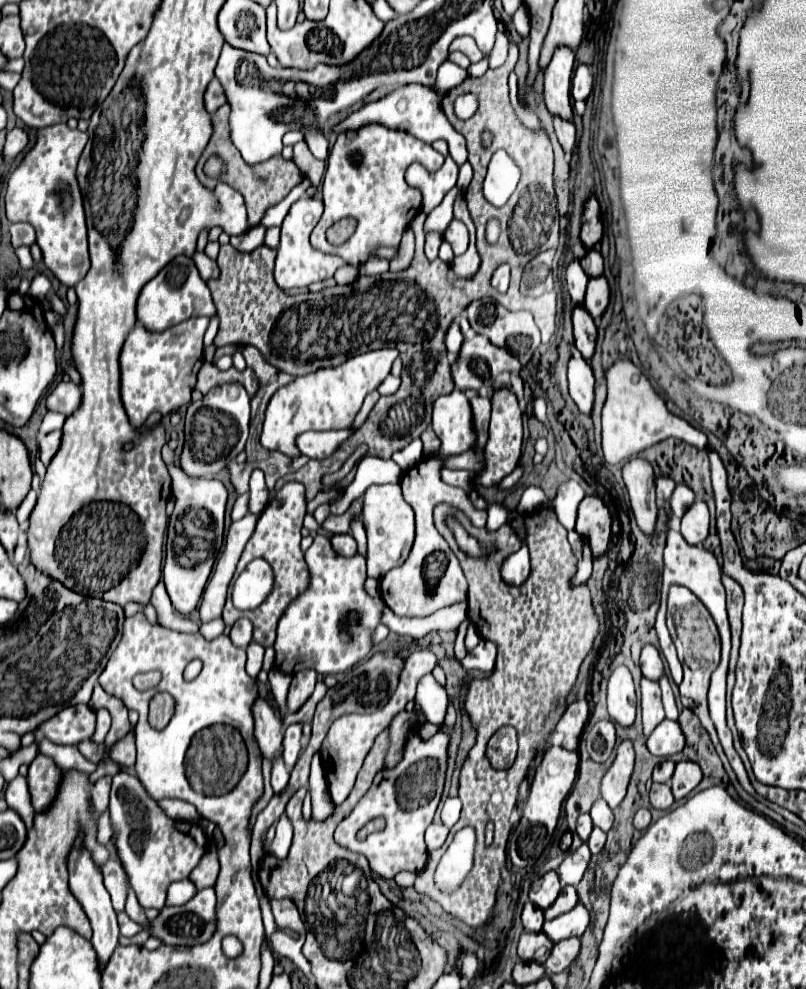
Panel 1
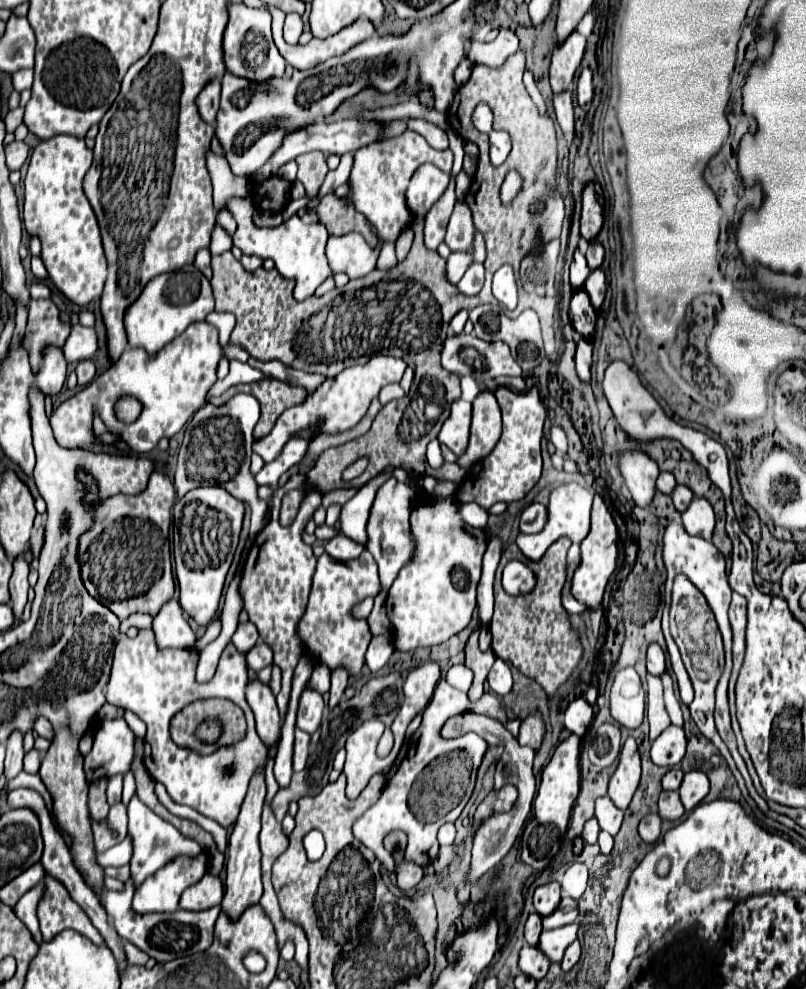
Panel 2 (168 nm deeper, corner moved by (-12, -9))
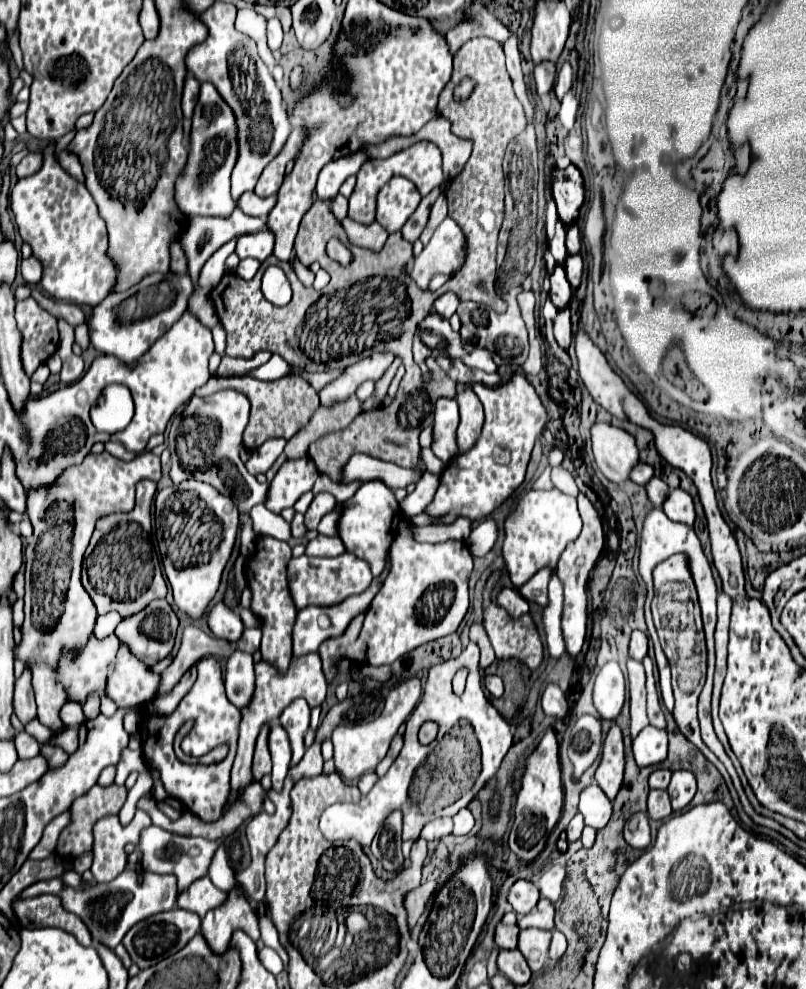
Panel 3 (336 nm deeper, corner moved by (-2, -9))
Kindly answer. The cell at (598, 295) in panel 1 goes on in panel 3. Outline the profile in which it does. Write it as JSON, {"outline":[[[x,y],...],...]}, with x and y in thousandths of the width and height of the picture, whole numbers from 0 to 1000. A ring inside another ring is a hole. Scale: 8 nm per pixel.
{"outline":[[[707,258],[707,260],[702,262],[700,272],[702,272],[702,280],[705,280],[710,292],[717,292],[717,290],[720,290],[720,284],[722,284],[722,274],[725,274],[725,264],[722,264],[722,260],[720,260],[720,258]]]}

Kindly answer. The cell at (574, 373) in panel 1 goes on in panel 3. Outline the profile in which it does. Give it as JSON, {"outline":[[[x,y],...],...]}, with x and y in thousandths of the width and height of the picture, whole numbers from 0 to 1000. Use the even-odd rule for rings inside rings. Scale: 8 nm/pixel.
{"outline":[[[692,314],[690,323],[687,323],[687,341],[692,345],[692,349],[705,355],[707,347],[710,347],[710,333],[707,333],[707,314]]]}

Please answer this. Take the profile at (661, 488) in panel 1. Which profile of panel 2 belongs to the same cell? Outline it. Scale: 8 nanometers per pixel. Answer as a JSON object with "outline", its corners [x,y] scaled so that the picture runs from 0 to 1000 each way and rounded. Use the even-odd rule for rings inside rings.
{"outline":[[[819,478],[819,482],[814,484],[814,494],[819,496],[819,498],[826,498],[826,501],[831,501],[834,498],[834,494],[839,492],[839,484],[834,482],[834,478]]]}

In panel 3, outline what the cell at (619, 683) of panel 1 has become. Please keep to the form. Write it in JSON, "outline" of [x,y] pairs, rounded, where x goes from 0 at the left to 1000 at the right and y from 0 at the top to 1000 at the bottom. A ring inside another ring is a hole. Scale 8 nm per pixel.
{"outline":[[[752,670],[737,691],[737,715],[747,727],[762,729],[777,709],[777,685],[767,670]]]}

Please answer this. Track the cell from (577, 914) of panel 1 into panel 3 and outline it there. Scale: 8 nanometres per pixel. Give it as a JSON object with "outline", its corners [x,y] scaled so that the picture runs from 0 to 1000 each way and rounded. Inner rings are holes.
{"outline":[[[648,939],[643,947],[643,960],[650,964],[655,978],[660,982],[670,982],[675,978],[675,972],[680,970],[680,960],[685,951],[685,941],[672,939]]]}

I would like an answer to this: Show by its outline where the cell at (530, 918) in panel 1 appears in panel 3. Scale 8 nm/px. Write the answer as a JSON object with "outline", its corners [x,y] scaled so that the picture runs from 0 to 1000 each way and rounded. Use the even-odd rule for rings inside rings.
{"outline":[[[633,921],[625,925],[625,929],[618,933],[615,937],[615,956],[623,958],[623,960],[640,960],[643,956],[643,943],[645,943],[645,937],[640,933],[640,923]]]}

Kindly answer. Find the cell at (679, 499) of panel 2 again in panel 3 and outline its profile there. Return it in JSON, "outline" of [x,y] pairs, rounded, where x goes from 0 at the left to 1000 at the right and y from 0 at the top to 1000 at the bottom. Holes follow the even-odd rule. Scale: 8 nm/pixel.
{"outline":[[[811,482],[811,484],[801,490],[801,496],[804,496],[804,505],[806,505],[814,513],[821,513],[821,509],[826,507],[826,503],[829,503],[829,498],[831,498],[831,492],[829,492],[821,484]]]}

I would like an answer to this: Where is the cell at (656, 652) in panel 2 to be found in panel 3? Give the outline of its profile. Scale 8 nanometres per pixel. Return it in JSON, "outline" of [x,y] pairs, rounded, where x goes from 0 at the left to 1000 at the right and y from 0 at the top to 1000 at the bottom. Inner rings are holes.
{"outline":[[[787,638],[782,648],[782,664],[789,668],[797,668],[801,662],[804,662],[804,646],[797,638]]]}

